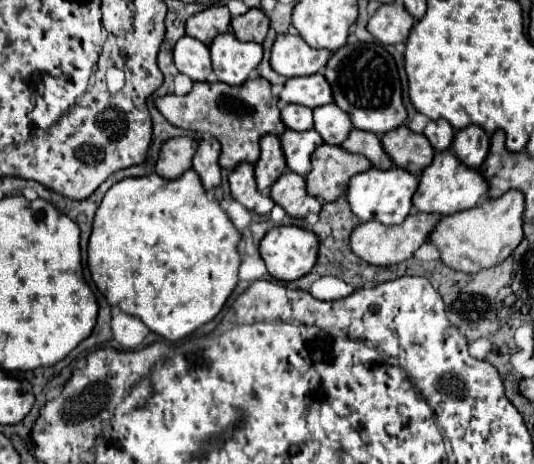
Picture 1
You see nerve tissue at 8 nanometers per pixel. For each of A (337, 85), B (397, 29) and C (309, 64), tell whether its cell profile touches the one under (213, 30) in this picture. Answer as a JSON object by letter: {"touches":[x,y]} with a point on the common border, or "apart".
{"A":"apart","B":"apart","C":"apart"}

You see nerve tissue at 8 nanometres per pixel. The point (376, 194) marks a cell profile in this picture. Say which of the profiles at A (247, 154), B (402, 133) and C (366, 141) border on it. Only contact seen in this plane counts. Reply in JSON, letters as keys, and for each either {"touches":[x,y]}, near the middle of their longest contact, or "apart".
{"A":"apart","B":{"touches":[408,170]},"C":{"touches":[381,168]}}

